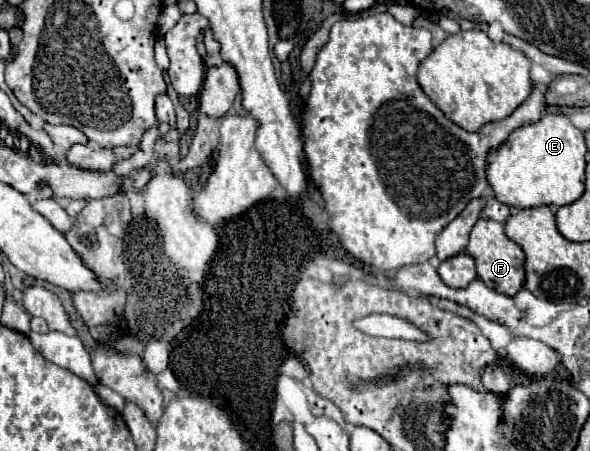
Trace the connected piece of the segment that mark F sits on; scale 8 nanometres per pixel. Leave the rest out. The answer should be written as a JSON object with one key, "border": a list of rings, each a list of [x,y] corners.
{"border":[[[479,217],[479,221],[475,223],[475,227],[473,227],[473,231],[471,231],[471,239],[469,239],[469,243],[467,243],[465,253],[475,259],[477,277],[479,277],[489,289],[513,297],[513,295],[523,287],[523,279],[525,279],[525,271],[523,271],[525,253],[523,253],[523,249],[521,249],[515,241],[511,241],[511,239],[505,235],[501,223]]]}

